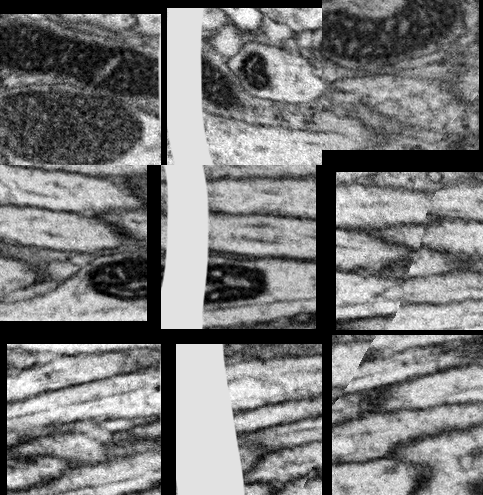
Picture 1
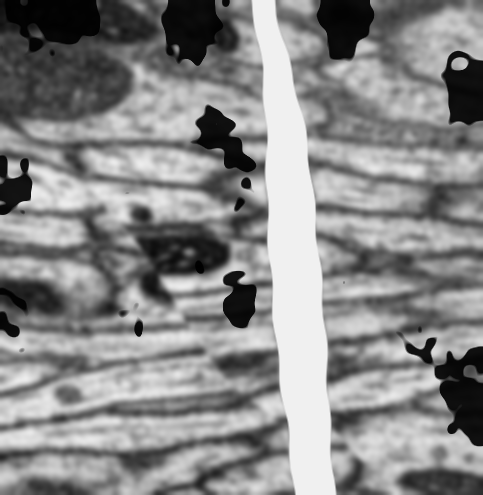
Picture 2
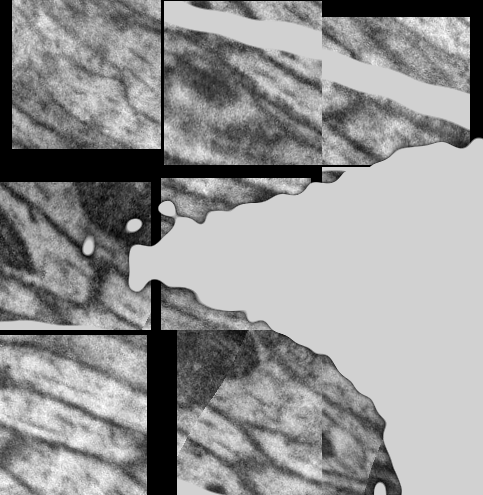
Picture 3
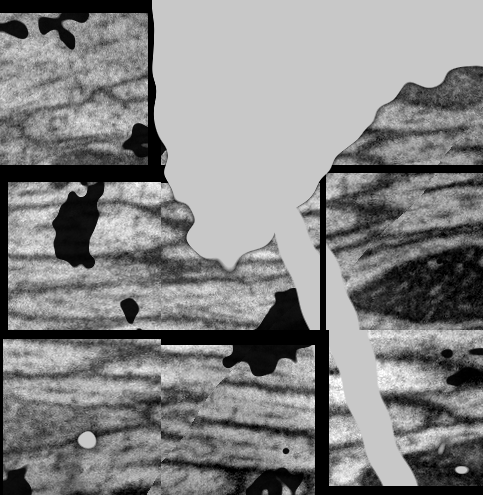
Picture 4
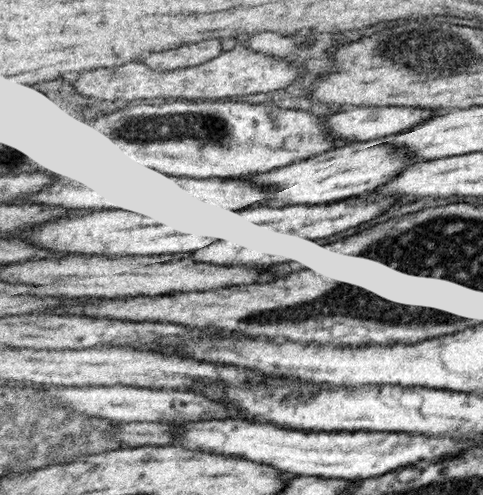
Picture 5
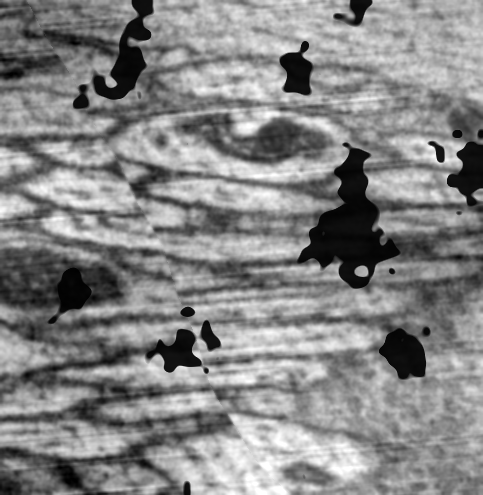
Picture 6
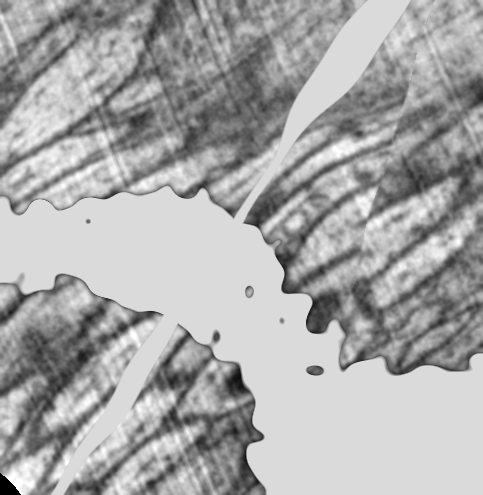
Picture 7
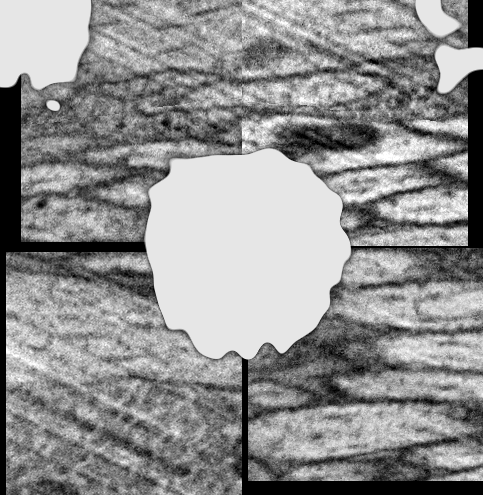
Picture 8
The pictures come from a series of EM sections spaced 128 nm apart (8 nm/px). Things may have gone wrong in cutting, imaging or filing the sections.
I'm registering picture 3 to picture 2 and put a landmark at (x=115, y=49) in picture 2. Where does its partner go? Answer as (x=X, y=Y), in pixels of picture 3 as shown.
(x=259, y=338)

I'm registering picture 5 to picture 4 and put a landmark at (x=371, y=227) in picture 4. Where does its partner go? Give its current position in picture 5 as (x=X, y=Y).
(x=325, y=234)

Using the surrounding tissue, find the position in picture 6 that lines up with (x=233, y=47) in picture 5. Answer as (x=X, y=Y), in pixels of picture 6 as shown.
(x=263, y=58)

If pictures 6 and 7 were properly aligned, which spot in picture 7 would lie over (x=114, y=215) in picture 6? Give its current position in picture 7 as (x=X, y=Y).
(x=174, y=352)

